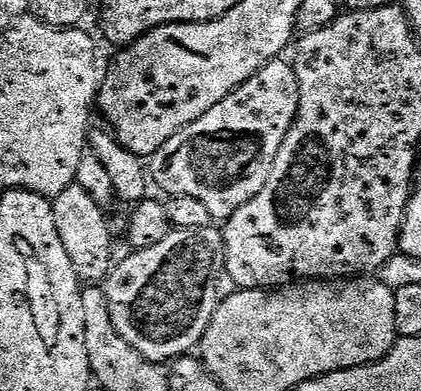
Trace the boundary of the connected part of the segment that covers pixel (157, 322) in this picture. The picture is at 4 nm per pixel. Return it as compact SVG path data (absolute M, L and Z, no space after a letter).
M215 225L206 228L169 229L168 235L158 244L145 250L133 249L129 258L124 258L111 267L106 279L106 293L110 320L120 336L146 360L168 364L173 360L191 355L200 345L206 329L204 297L212 286L212 277L225 269L224 231Z

